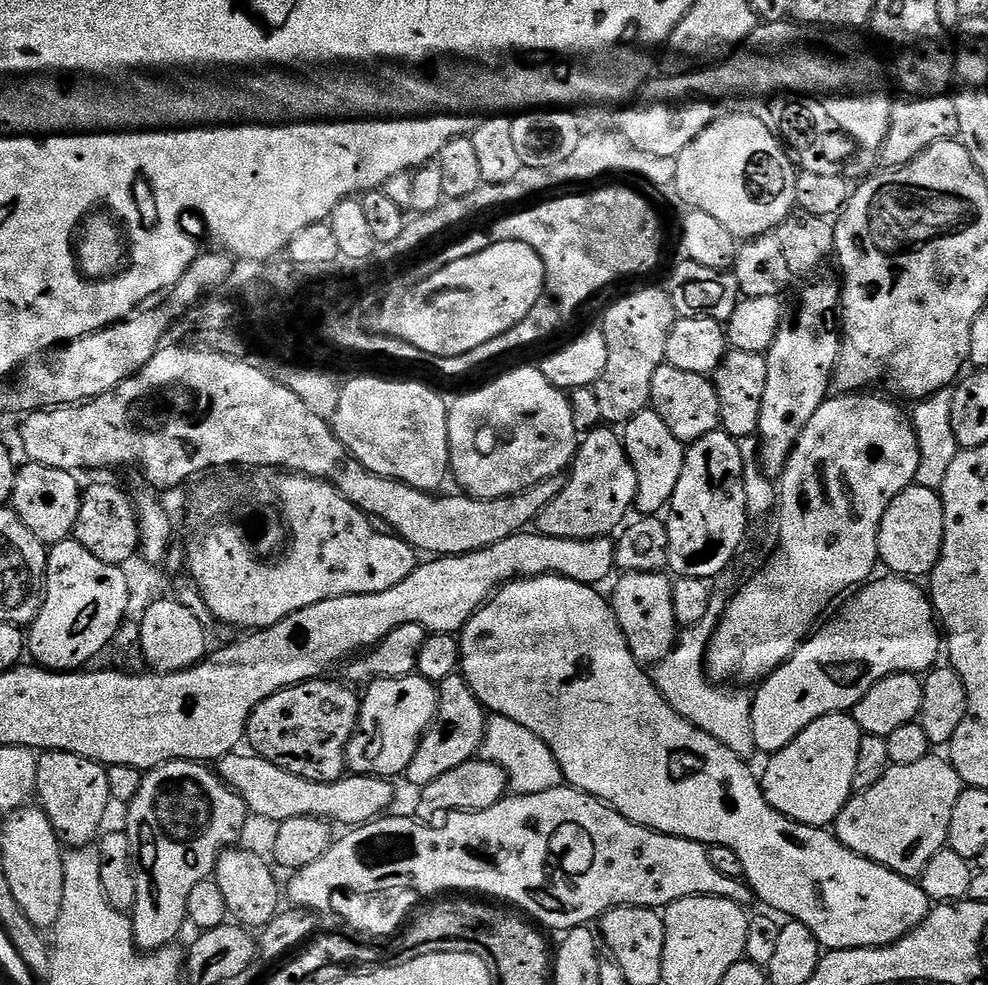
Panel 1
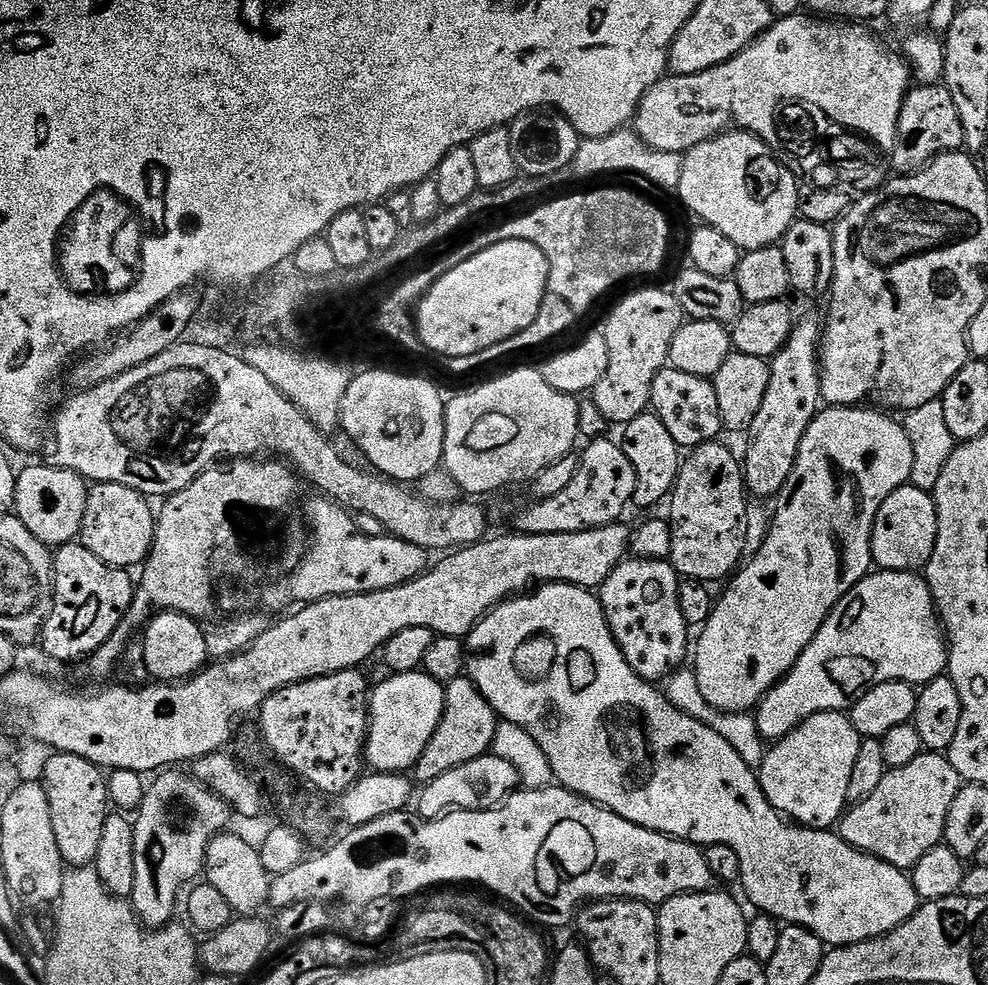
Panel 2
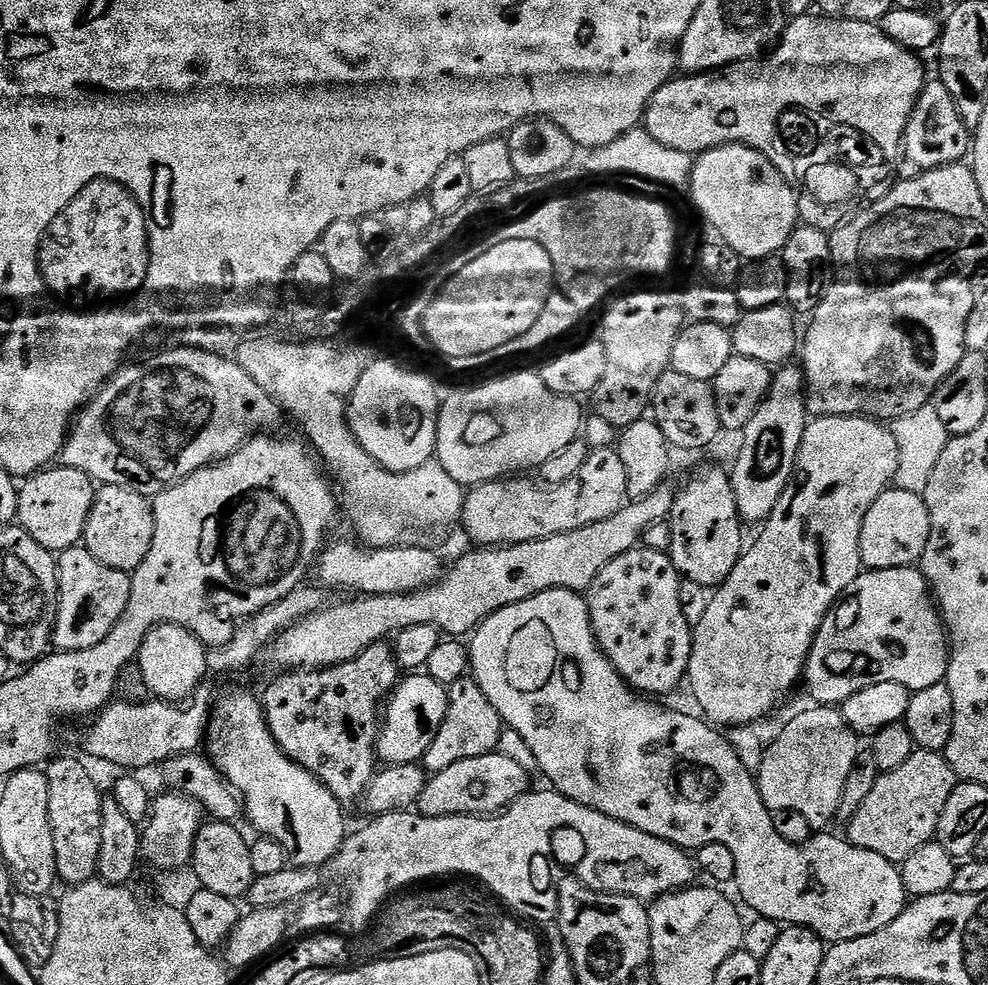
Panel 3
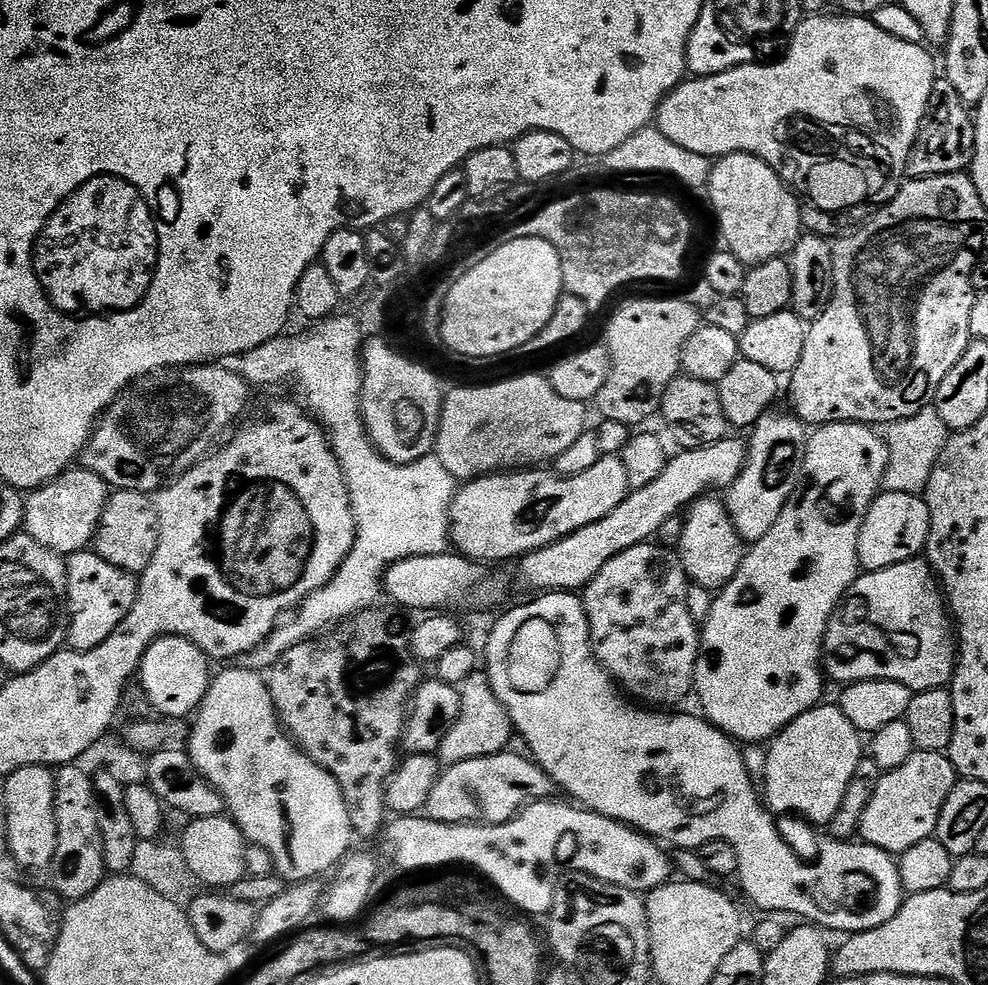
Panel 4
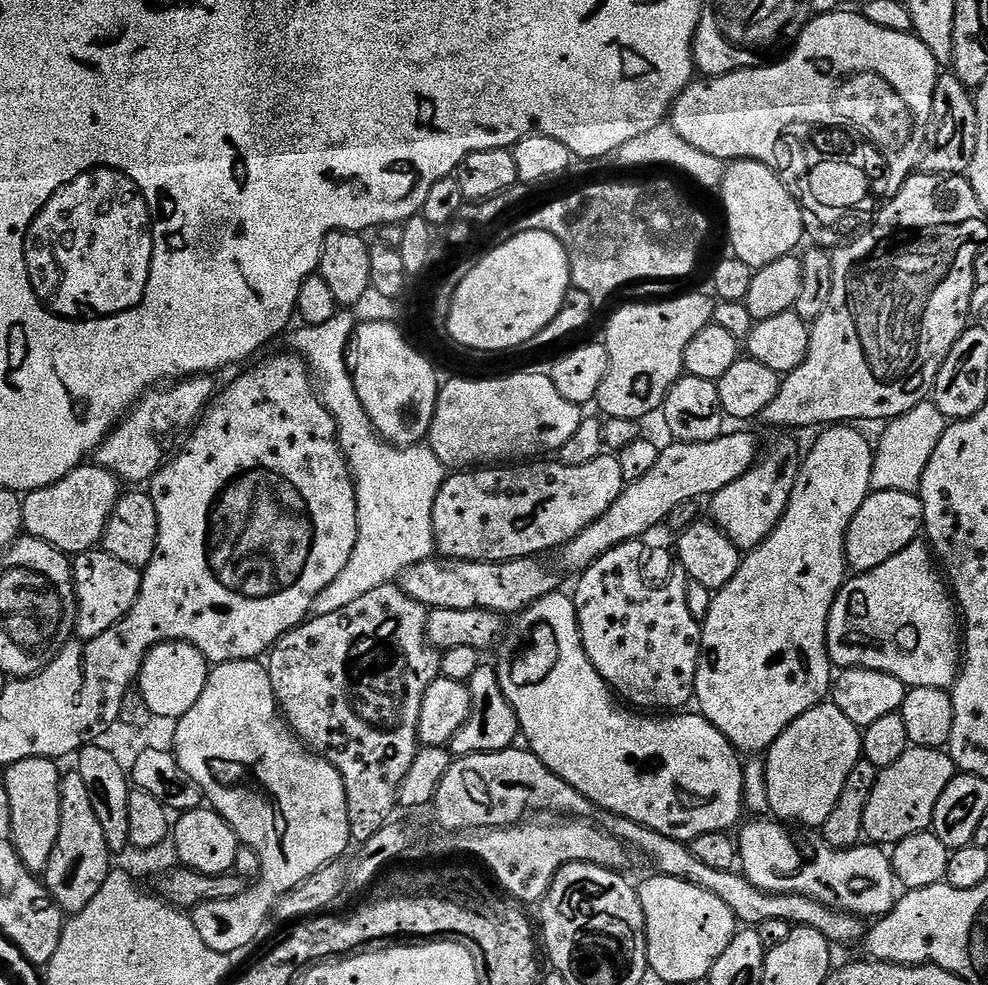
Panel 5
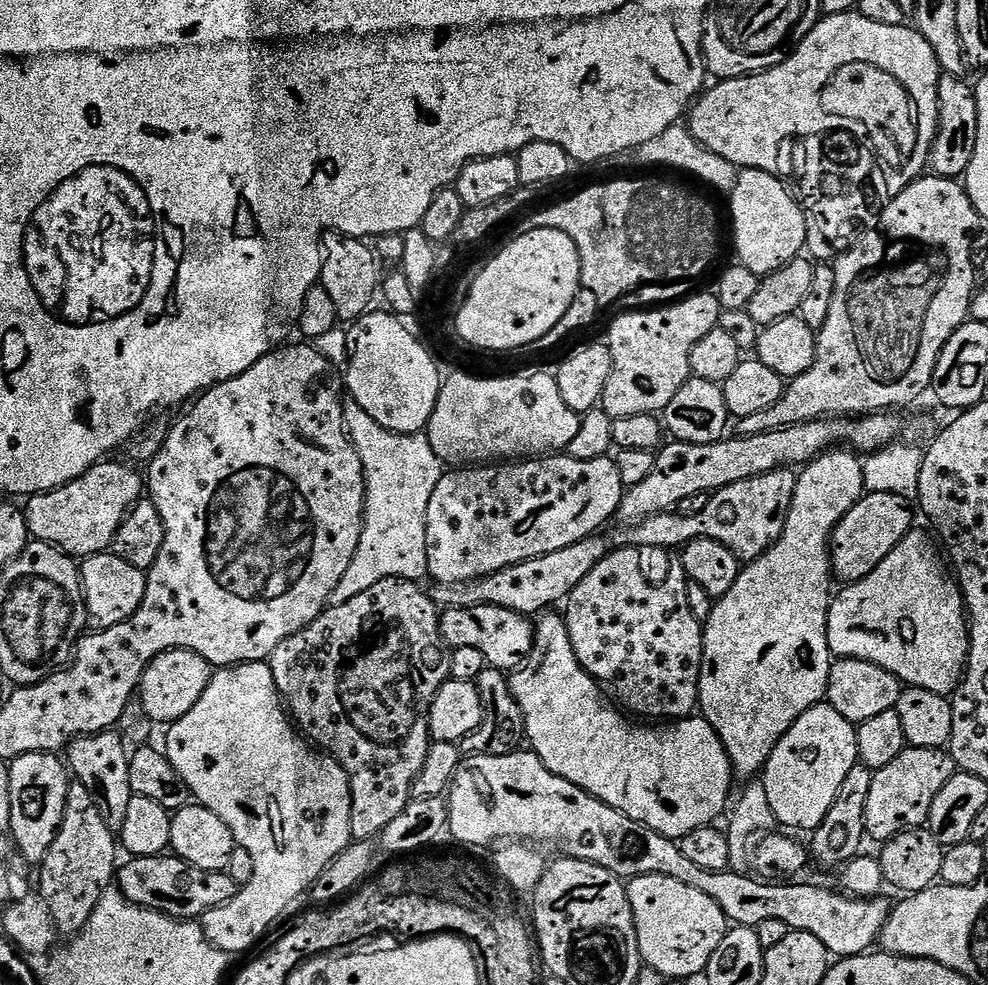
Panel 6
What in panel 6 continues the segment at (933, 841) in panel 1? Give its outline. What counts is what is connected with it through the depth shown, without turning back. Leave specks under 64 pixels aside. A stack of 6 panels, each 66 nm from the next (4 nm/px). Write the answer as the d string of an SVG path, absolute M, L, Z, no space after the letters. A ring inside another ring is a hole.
M905 747L894 762L875 769L870 782L870 794L864 803L864 831L879 842L894 839L899 832L920 830L927 825L930 806L938 798L938 790L950 782L958 769L951 755L943 748Z

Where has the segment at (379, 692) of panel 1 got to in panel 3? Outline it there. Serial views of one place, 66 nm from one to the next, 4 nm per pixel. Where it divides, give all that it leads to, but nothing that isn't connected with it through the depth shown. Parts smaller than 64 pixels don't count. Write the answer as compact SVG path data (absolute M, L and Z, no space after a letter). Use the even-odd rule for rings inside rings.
M426 674L405 675L393 688L382 712L380 738L376 742L379 759L388 766L420 764L446 718L447 709L448 689L445 685L434 682L434 678Z

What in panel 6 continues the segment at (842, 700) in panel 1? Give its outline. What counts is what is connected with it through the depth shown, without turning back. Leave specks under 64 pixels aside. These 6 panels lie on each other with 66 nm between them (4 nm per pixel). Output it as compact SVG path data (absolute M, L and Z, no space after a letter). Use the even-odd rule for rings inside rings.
M919 530L908 532L871 574L835 593L828 612L828 645L837 657L874 662L905 685L952 694L960 687L968 666L968 618L960 585L950 575L942 556L940 561L937 545L929 536Z

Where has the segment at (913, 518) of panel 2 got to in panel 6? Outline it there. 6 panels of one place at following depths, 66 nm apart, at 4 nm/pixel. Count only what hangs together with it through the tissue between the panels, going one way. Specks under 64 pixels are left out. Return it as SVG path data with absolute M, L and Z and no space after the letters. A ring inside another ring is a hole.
M872 493L861 496L851 510L836 523L832 531L830 551L832 554L832 571L840 582L855 582L868 576L902 542L902 538L913 531L912 508L907 499L898 494Z

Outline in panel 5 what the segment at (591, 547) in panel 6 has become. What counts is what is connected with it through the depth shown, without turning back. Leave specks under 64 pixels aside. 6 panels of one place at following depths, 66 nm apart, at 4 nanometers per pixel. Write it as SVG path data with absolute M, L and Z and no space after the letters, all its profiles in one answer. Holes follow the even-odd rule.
M433 558L414 566L402 577L404 593L417 600L425 608L431 610L490 610L497 612L501 618L512 618L524 612L531 604L537 604L542 598L546 598L552 592L561 587L560 580L552 568L547 568L536 558L527 560L503 560L495 564L489 560L445 560Z

